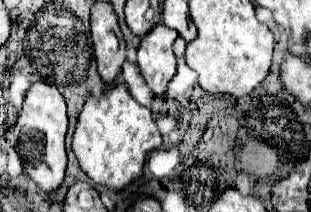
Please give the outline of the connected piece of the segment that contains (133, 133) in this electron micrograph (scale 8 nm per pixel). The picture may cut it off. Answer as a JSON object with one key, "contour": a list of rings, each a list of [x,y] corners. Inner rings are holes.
{"contour":[[[125,85],[107,89],[99,101],[89,95],[73,133],[73,153],[77,155],[79,167],[89,179],[111,191],[121,191],[131,181],[139,179],[143,175],[147,153],[159,149],[161,143],[151,111],[139,105]]]}

